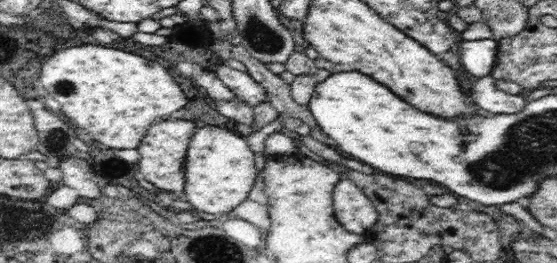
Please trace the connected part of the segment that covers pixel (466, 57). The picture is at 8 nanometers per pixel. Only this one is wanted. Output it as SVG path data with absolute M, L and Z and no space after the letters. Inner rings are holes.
M478 39L464 41L460 45L460 67L464 67L470 75L482 79L492 73L492 67L498 57L498 41L494 39Z

